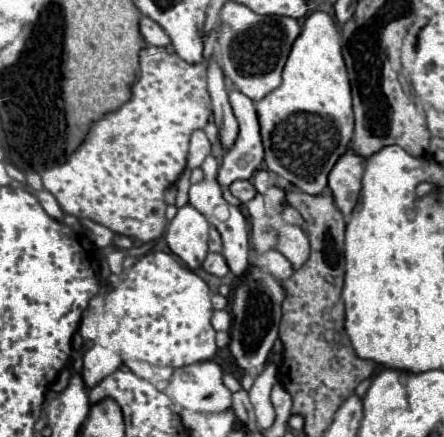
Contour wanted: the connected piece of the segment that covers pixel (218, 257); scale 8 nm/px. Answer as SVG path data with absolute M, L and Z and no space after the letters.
M209 253L207 259L203 261L203 269L215 277L225 277L229 273L229 267L227 267L227 261L221 253Z

